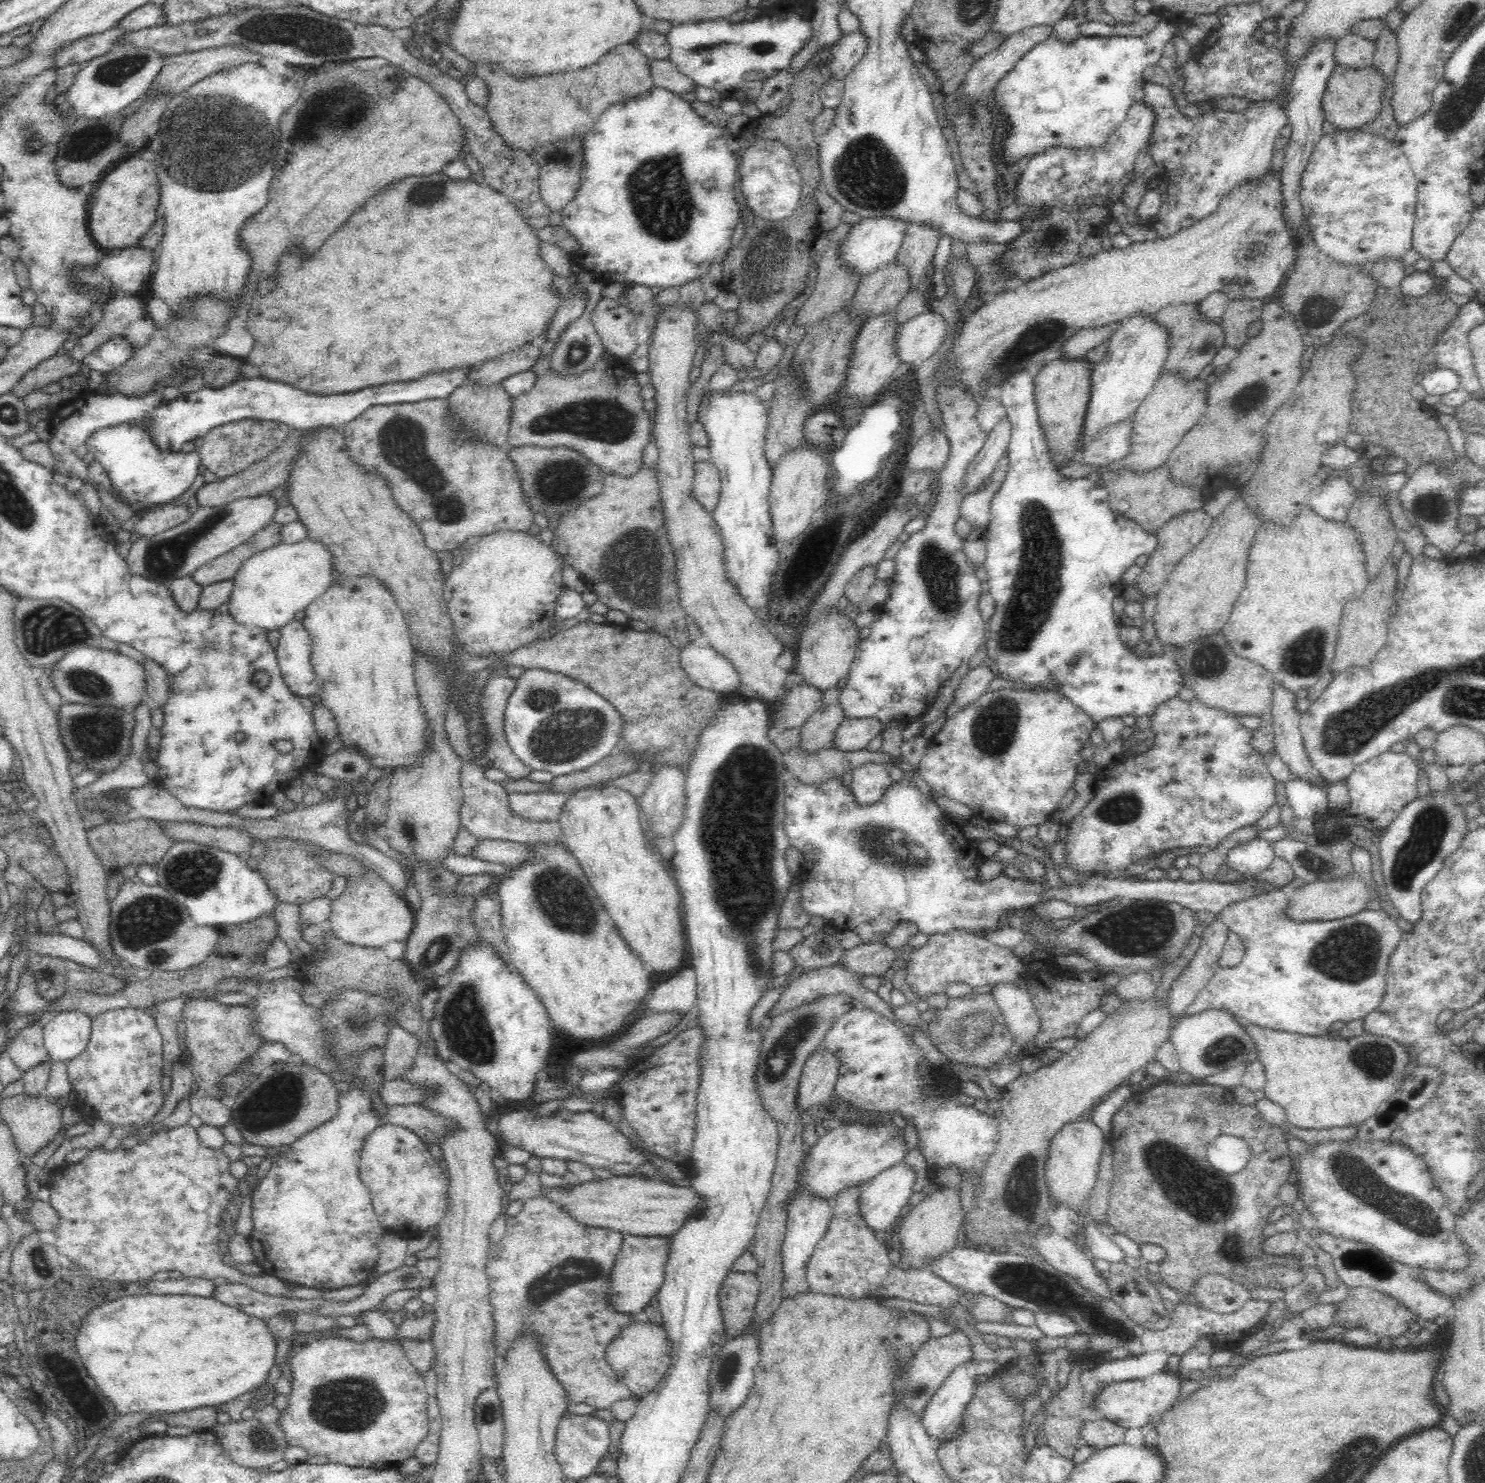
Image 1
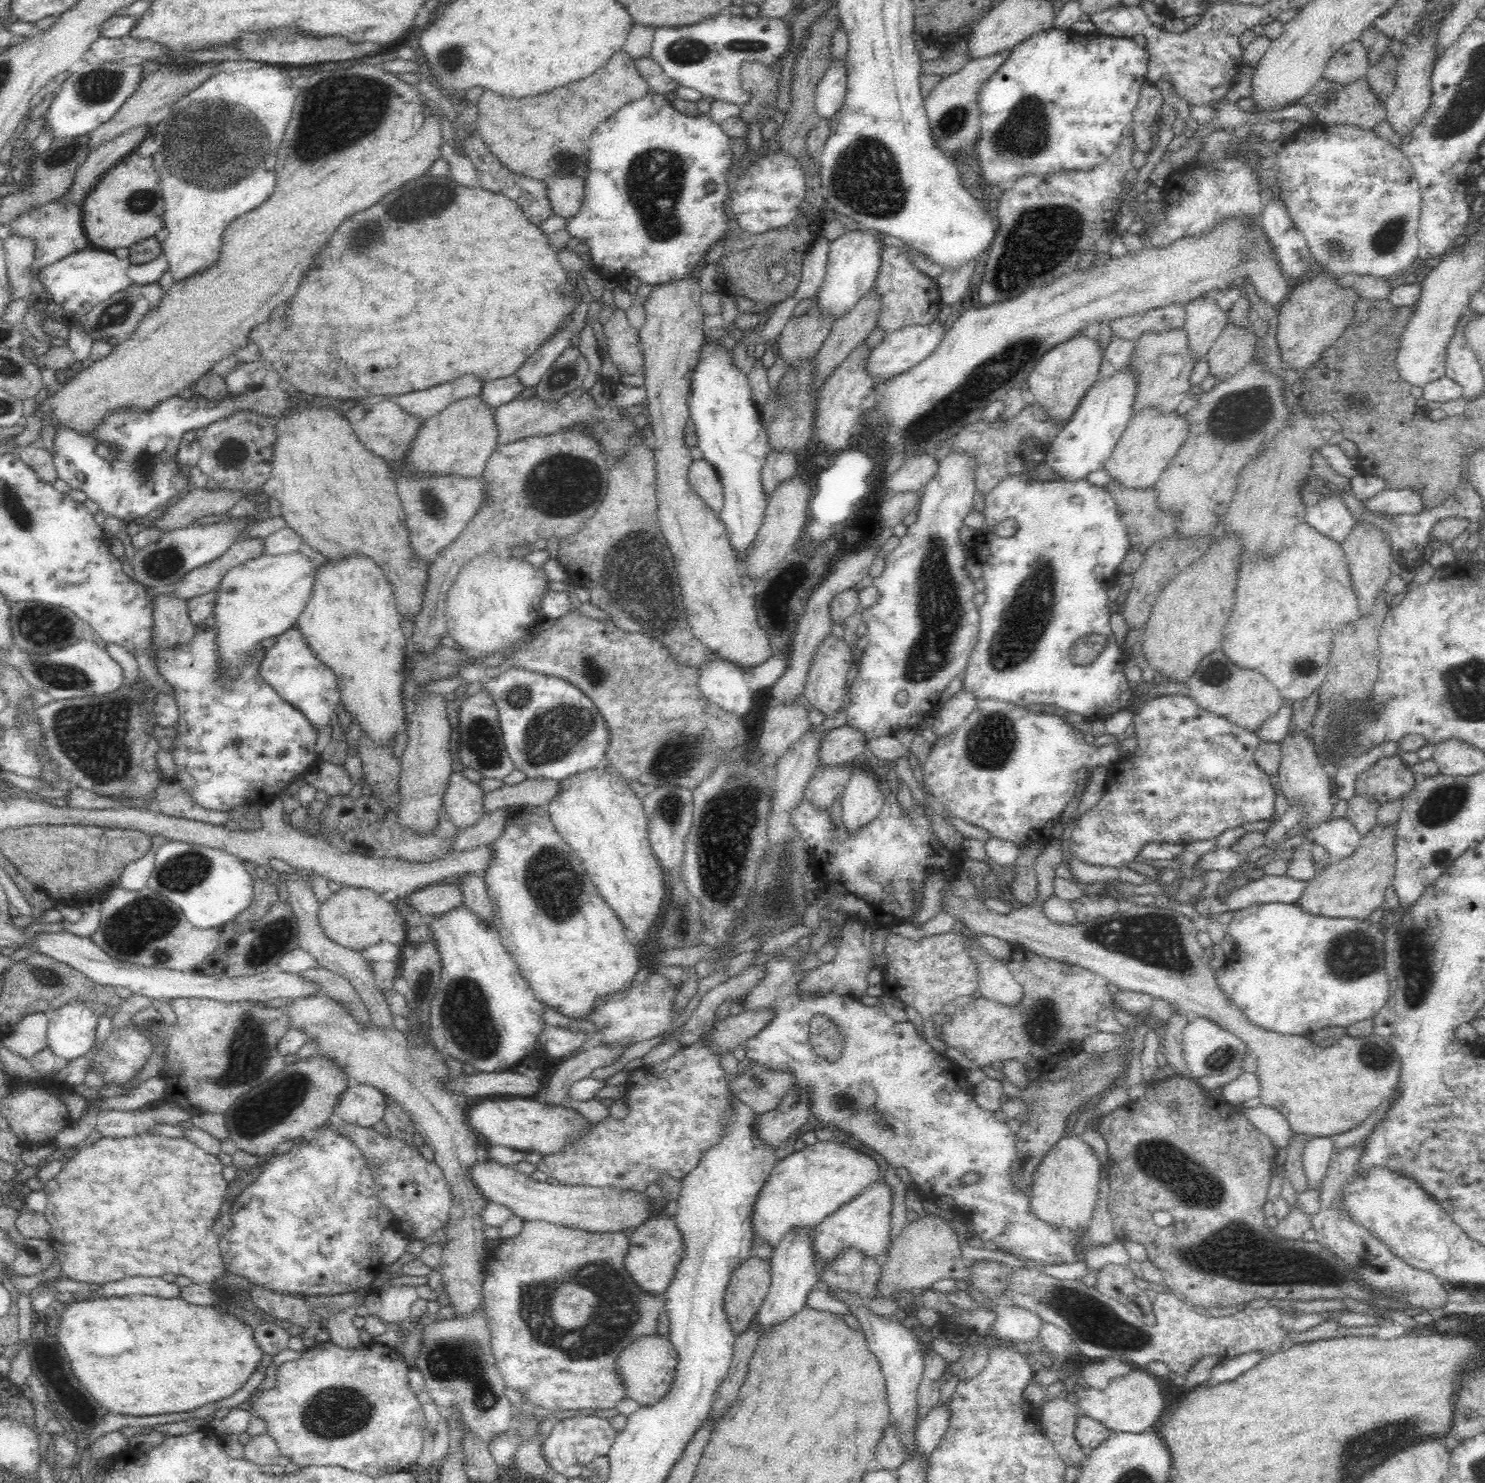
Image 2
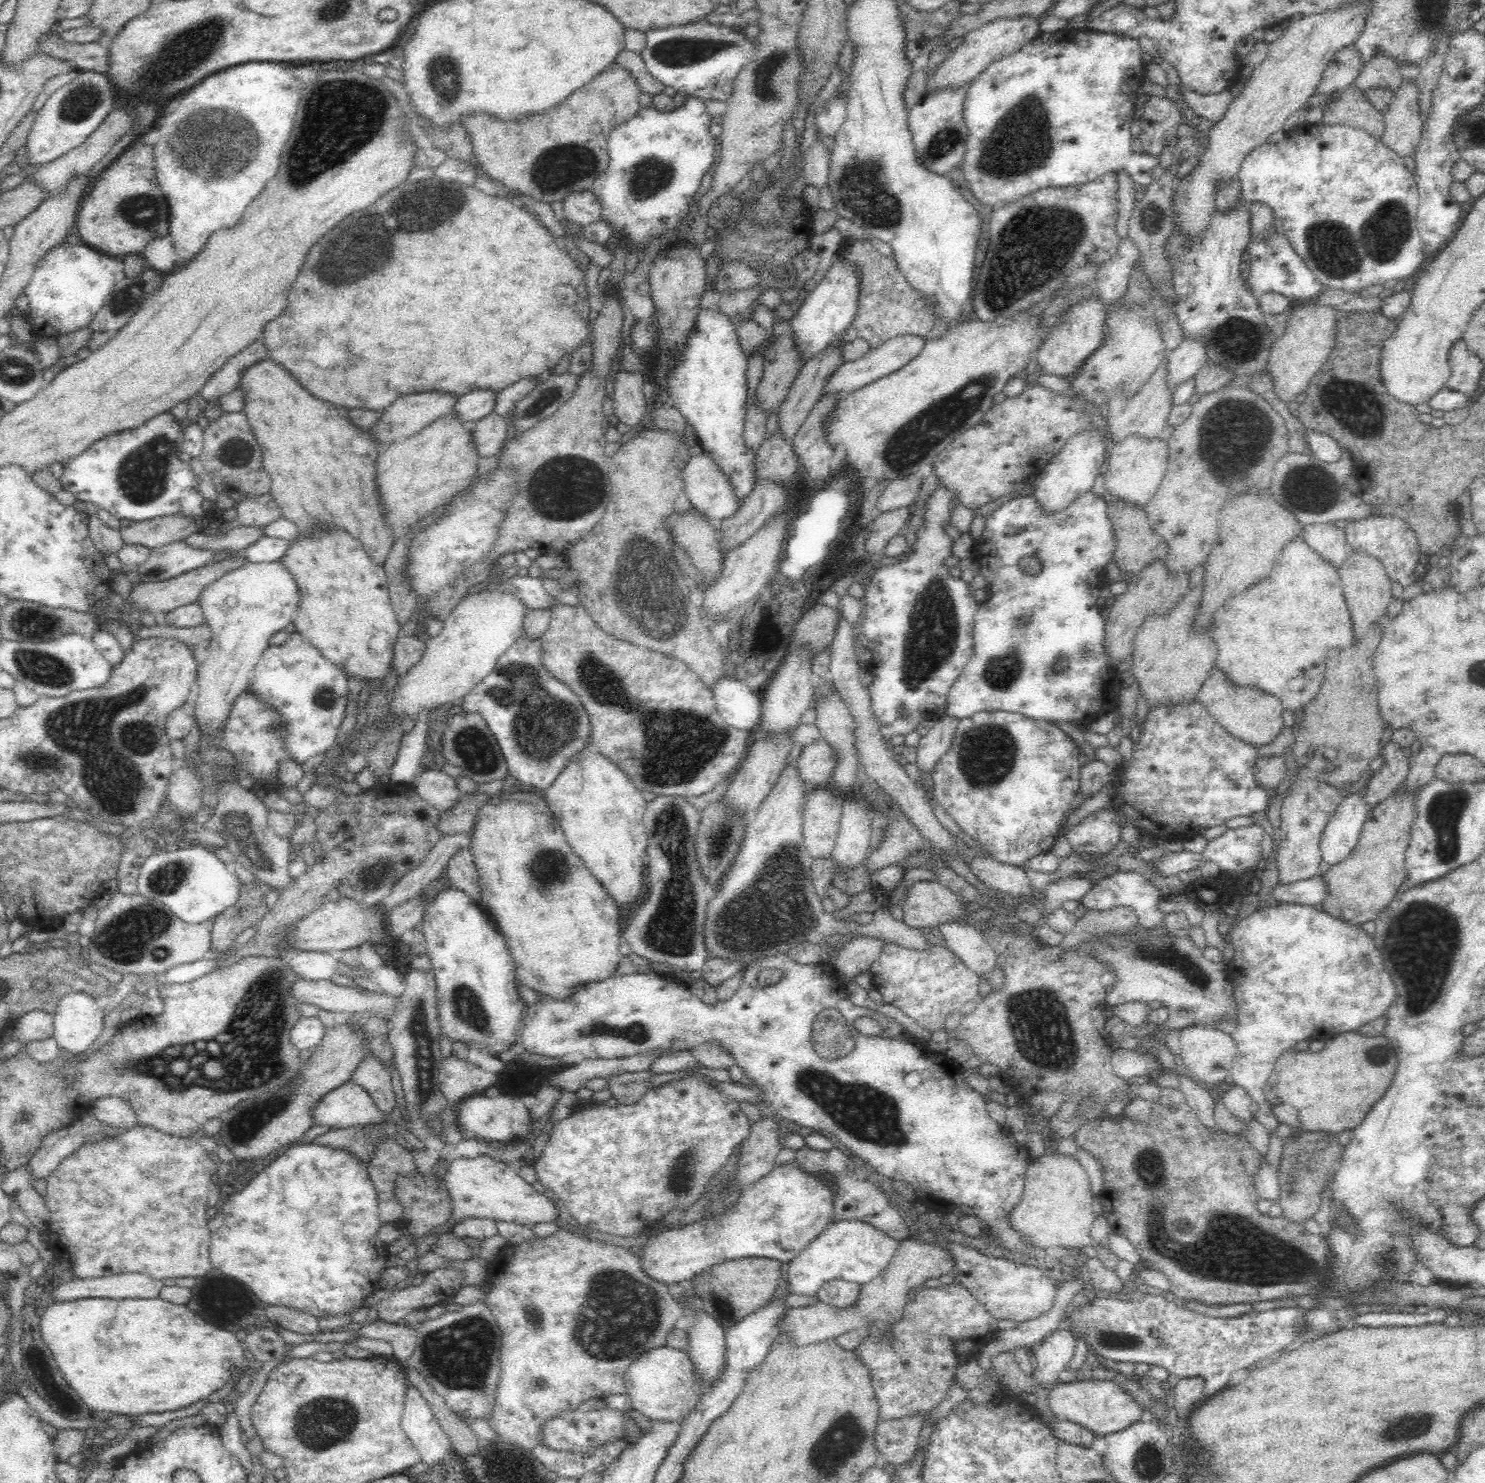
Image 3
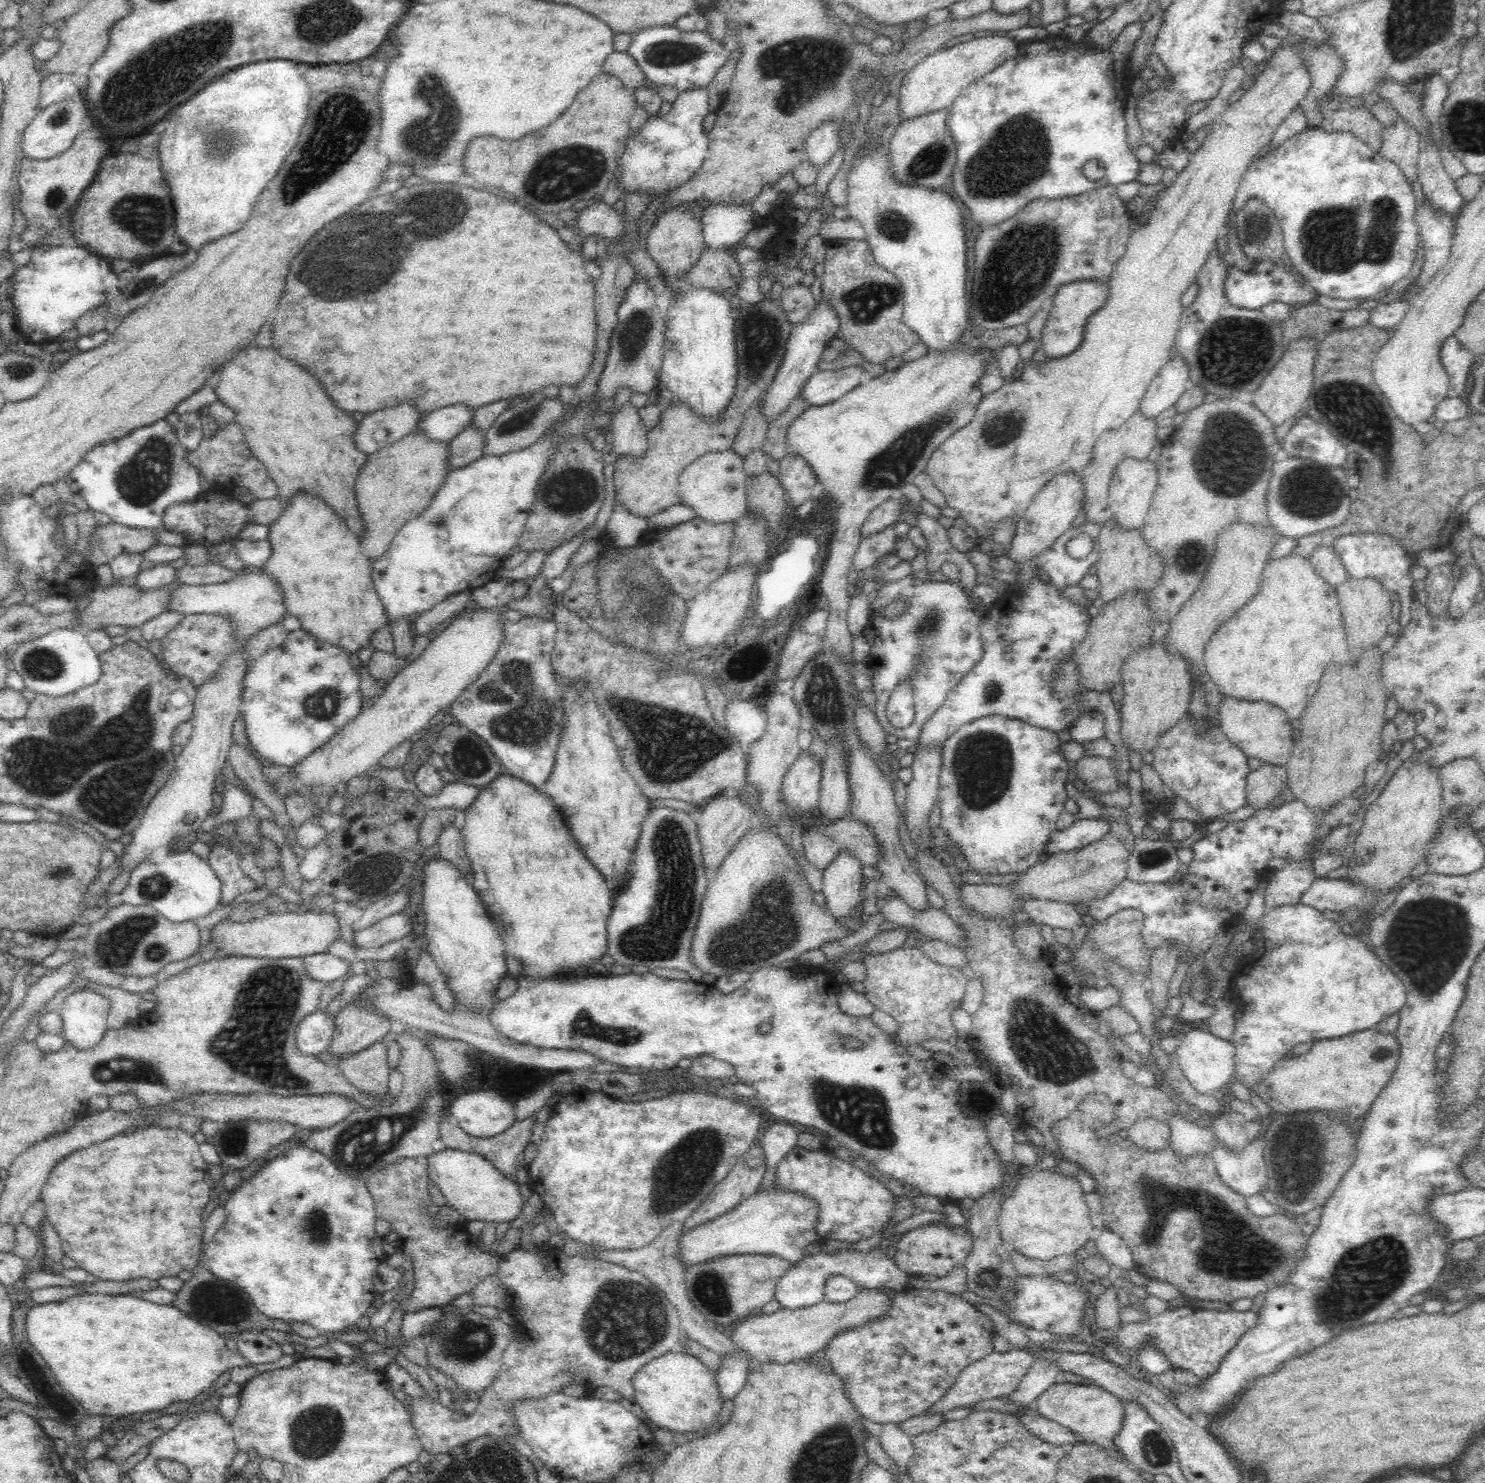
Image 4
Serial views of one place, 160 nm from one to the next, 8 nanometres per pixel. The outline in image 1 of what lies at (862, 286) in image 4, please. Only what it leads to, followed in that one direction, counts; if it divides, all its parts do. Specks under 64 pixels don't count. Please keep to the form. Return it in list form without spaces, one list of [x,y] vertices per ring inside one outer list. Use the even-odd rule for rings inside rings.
[[[919,222],[909,223],[902,239],[902,246],[895,257],[896,263],[902,263],[908,269],[910,291],[924,291],[926,299],[931,302],[930,292],[933,285],[931,278],[927,278],[927,268],[935,256],[941,236],[941,230],[935,230]]]

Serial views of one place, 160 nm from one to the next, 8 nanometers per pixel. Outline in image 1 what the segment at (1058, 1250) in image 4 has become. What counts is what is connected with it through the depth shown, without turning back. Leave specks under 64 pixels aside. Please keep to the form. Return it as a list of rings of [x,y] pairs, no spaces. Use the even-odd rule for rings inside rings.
[[[1089,1114],[1083,1115],[1074,1122],[1068,1122],[1062,1130],[1054,1134],[1045,1166],[1045,1178],[1052,1202],[1057,1202],[1058,1205],[1066,1204],[1077,1213],[1085,1211],[1088,1196],[1096,1182],[1105,1143],[1103,1132],[1091,1121]]]

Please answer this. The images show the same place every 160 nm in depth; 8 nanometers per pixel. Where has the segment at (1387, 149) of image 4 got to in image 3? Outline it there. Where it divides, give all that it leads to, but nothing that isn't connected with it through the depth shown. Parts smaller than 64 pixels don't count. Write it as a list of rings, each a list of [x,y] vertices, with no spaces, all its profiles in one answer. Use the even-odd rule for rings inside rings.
[[[1403,79],[1390,106],[1383,112],[1385,131],[1380,139],[1402,158],[1414,157],[1416,146],[1420,144],[1423,120],[1417,103],[1418,93],[1416,81],[1411,83]]]

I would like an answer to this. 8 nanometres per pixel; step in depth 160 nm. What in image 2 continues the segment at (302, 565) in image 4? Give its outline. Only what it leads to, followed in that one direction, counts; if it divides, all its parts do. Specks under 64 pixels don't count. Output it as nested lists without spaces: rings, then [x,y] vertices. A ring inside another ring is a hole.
[[[354,553],[347,559],[320,566],[311,591],[296,627],[316,657],[336,675],[340,705],[350,714],[352,721],[360,725],[364,734],[368,734],[377,746],[386,748],[388,742],[394,742],[398,730],[402,728],[405,713],[401,695],[406,680],[406,637],[400,627],[400,614],[391,585],[372,558]]]

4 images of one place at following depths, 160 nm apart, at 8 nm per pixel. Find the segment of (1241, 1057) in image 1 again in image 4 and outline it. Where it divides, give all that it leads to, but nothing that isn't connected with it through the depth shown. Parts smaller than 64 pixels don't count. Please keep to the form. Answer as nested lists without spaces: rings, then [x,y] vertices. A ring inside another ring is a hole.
[[[1194,1029],[1189,1033],[1180,1034],[1174,1053],[1177,1055],[1177,1063],[1181,1068],[1181,1073],[1195,1090],[1200,1094],[1212,1095],[1221,1090],[1233,1075],[1234,1050],[1231,1041],[1218,1038],[1210,1031]]]

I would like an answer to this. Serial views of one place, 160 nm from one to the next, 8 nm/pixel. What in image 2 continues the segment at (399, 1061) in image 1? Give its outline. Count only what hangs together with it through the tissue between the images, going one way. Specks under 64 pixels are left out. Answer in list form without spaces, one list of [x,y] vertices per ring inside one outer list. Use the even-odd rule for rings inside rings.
[[[283,873],[281,876],[282,879],[286,881],[284,884],[286,884],[286,888],[288,889],[288,901],[293,912],[294,920],[298,923],[298,931],[300,931],[300,936],[298,936],[300,946],[298,946],[298,948],[310,953],[310,955],[316,959],[318,966],[337,972],[340,976],[343,976],[351,982],[351,985],[357,990],[361,998],[362,1004],[368,1009],[370,1020],[375,1026],[395,1029],[393,1023],[394,1014],[392,1014],[388,1003],[384,1000],[380,988],[374,983],[374,973],[372,973],[372,969],[368,967],[368,962],[361,957],[359,951],[340,946],[329,940],[326,934],[324,934],[318,922],[317,915],[321,904],[316,901],[313,889],[305,880],[291,873]]]

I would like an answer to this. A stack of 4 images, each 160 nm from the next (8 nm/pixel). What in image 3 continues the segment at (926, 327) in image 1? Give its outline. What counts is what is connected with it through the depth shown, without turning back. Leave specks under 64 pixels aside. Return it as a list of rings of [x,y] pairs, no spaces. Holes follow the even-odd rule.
[[[912,335],[898,336],[887,340],[878,348],[870,349],[864,356],[858,360],[843,362],[824,384],[824,395],[848,394],[867,386],[881,376],[890,374],[892,371],[902,368],[908,364],[924,346],[926,340],[924,337]]]

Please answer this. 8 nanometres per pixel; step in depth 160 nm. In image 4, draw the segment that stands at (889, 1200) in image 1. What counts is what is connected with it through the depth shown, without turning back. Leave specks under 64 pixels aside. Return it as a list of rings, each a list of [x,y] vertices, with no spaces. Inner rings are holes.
[[[876,1246],[870,1252],[860,1252],[856,1250],[842,1250],[836,1254],[826,1254],[818,1252],[812,1256],[804,1256],[798,1263],[792,1264],[784,1272],[782,1278],[776,1286],[774,1299],[780,1303],[780,1309],[806,1308],[817,1302],[824,1301],[826,1280],[830,1276],[841,1274],[852,1280],[858,1287],[866,1290],[882,1289],[882,1291],[892,1291],[903,1293],[910,1290],[910,1274],[897,1268],[894,1258],[889,1258],[886,1254],[885,1246]]]

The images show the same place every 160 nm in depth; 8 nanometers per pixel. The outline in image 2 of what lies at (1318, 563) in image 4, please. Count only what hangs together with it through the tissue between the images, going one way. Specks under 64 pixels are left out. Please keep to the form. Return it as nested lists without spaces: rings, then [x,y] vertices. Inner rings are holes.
[[[1333,490],[1330,496],[1324,496],[1314,506],[1307,507],[1304,519],[1318,533],[1340,545],[1348,539],[1355,524],[1355,515],[1348,510],[1339,491]]]

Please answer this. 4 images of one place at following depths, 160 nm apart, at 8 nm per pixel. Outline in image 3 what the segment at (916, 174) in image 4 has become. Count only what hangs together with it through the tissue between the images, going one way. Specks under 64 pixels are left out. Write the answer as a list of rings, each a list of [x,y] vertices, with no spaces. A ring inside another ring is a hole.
[[[964,82],[956,88],[934,88],[930,93],[921,95],[920,102],[916,103],[908,113],[908,130],[912,132],[913,145],[916,153],[916,160],[928,170],[936,174],[947,174],[960,166],[965,155],[965,144],[968,138],[968,129],[963,115],[963,102],[971,82]]]

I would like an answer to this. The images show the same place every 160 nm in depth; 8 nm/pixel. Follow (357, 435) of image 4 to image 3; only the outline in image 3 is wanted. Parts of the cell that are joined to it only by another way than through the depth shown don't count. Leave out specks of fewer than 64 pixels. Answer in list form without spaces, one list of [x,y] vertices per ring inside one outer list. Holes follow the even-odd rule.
[[[422,392],[400,396],[391,406],[383,409],[383,415],[371,428],[370,436],[380,445],[396,442],[400,438],[408,438],[408,436],[420,432],[427,424],[434,422],[437,418],[449,414],[456,406],[458,398],[460,397],[448,392]]]

